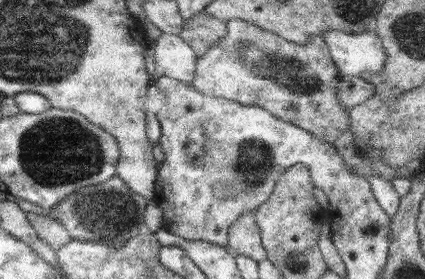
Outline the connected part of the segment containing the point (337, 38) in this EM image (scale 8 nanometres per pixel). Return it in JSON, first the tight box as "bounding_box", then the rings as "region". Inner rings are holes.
{"bounding_box":[321,29,387,76],"region":[[[373,29],[361,34],[329,30],[321,37],[342,76],[361,76],[363,71],[379,73],[385,65],[387,54]]]}

